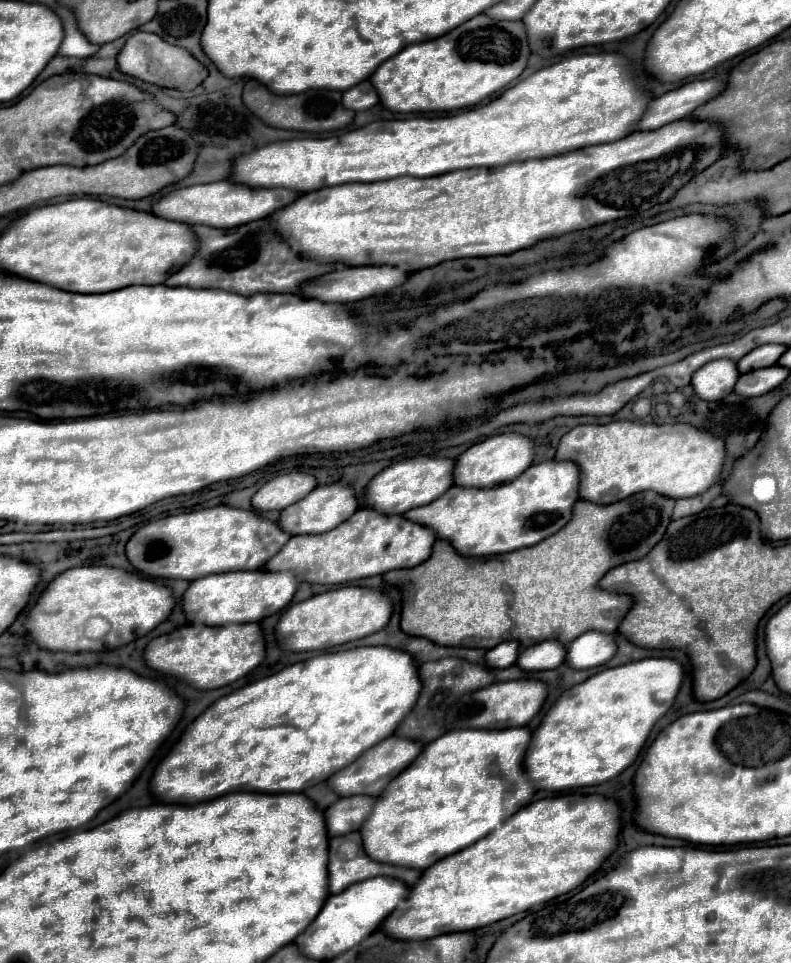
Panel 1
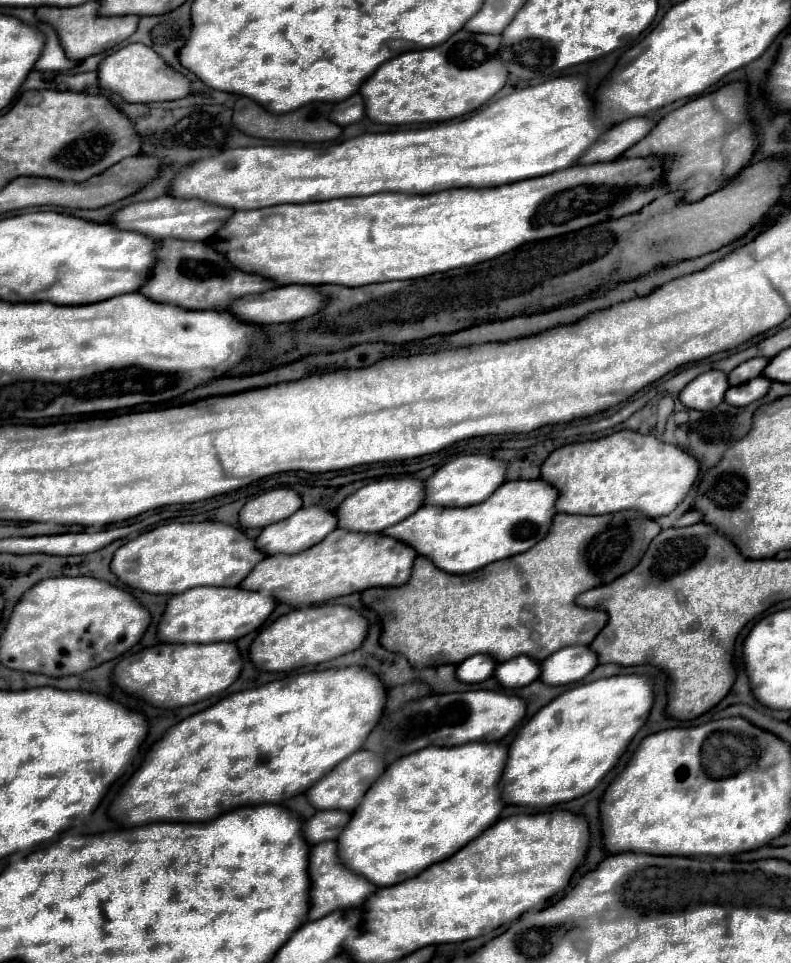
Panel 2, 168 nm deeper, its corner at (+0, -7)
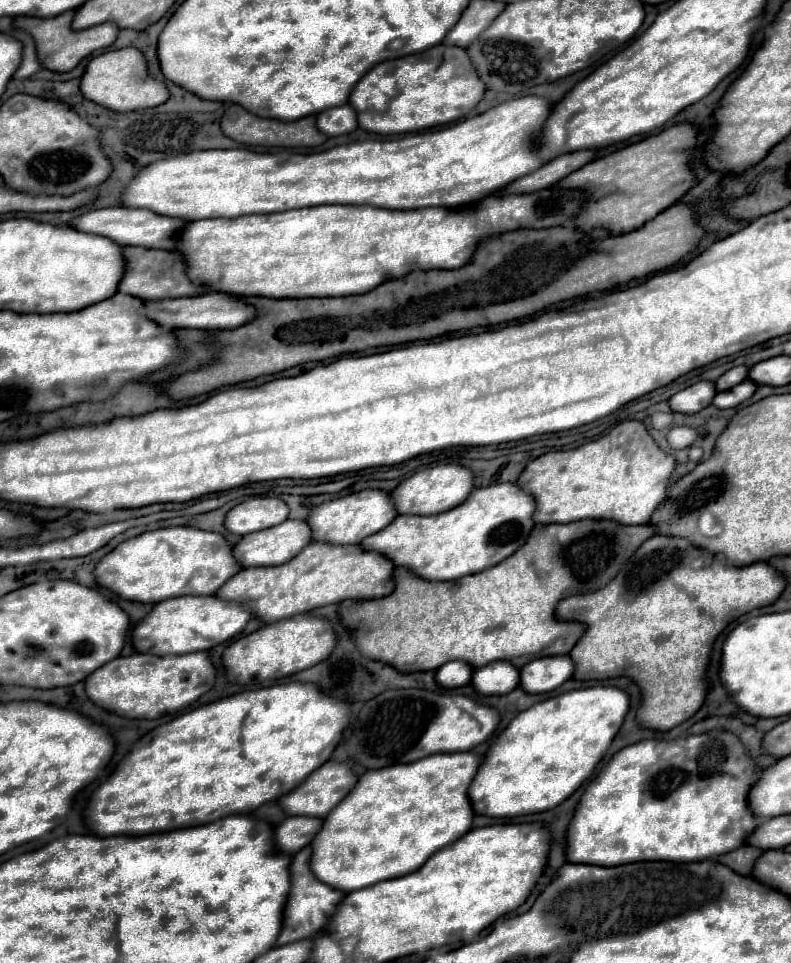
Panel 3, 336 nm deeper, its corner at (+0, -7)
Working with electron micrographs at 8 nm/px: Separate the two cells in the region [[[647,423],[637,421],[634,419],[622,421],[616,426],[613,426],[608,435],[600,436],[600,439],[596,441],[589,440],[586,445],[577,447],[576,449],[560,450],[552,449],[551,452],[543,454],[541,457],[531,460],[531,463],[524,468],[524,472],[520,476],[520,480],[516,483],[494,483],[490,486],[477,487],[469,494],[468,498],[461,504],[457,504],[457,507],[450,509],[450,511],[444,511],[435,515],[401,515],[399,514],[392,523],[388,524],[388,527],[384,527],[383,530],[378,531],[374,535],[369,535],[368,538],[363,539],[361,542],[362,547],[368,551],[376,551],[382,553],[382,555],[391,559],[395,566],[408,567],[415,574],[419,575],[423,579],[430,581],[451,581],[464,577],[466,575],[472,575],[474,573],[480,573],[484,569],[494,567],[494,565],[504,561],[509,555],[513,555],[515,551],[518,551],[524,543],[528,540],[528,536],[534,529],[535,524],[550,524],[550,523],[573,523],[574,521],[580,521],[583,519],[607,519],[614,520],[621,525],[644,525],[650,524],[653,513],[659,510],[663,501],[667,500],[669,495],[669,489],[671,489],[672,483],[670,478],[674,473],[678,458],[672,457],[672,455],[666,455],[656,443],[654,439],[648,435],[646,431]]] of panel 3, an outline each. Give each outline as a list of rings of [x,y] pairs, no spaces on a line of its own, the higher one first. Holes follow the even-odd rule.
[[[623,420],[613,426],[608,435],[600,436],[596,441],[589,440],[590,443],[586,442],[586,445],[576,449],[552,449],[551,452],[531,460],[517,483],[535,499],[535,524],[565,524],[583,519],[614,520],[621,525],[650,524],[653,513],[667,500],[672,486],[670,478],[679,459],[666,455],[654,443],[654,439],[648,435],[644,427],[646,425],[645,421]]]
[[[494,483],[490,486],[477,487],[468,498],[457,507],[435,515],[401,515],[399,514],[388,527],[361,542],[368,551],[376,551],[391,559],[395,566],[408,567],[415,574],[430,581],[451,581],[480,573],[484,569],[504,561],[513,555],[528,540],[534,529],[534,515],[537,506],[534,497],[518,483]]]

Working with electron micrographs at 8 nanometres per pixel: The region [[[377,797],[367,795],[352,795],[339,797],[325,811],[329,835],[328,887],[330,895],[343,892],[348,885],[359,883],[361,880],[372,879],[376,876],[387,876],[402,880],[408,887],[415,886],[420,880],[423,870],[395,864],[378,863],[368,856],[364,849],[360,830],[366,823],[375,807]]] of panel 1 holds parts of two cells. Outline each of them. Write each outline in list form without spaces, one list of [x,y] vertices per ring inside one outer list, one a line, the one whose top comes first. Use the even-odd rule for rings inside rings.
[[[352,795],[339,797],[325,811],[329,837],[360,831],[375,807],[377,797]]]
[[[360,831],[350,832],[348,835],[329,837],[329,881],[328,887],[330,895],[343,892],[348,885],[359,883],[361,880],[372,879],[376,876],[387,876],[402,880],[408,887],[415,886],[420,880],[423,870],[395,864],[378,863],[368,856],[364,849],[362,835]]]

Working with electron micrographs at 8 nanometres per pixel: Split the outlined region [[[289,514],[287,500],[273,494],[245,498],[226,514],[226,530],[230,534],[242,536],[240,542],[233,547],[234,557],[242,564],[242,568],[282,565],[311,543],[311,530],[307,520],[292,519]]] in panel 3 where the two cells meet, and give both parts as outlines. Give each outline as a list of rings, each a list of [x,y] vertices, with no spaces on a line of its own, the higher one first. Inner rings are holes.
[[[258,495],[245,498],[228,514],[224,526],[236,535],[249,535],[269,527],[280,525],[289,519],[290,507],[282,496]]]
[[[289,518],[275,527],[243,535],[233,553],[242,568],[269,567],[290,561],[310,543],[307,520]]]

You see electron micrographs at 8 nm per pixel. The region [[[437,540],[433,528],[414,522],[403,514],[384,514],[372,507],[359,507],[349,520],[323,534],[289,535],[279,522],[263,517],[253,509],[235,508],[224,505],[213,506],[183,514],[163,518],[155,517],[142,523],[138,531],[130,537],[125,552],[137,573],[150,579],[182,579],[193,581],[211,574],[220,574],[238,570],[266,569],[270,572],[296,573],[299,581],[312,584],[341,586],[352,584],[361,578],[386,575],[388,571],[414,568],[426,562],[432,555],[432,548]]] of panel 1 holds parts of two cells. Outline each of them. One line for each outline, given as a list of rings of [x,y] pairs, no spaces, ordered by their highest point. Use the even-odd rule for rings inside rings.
[[[222,503],[219,506],[213,506],[213,508],[208,507],[163,518],[155,517],[153,520],[142,523],[138,527],[138,531],[128,540],[125,552],[130,564],[141,575],[146,575],[150,579],[182,579],[191,582],[211,574],[263,569],[263,566],[280,552],[290,538],[292,536],[280,528],[278,521],[267,520],[261,512],[253,509],[235,508],[235,506]]]
[[[359,507],[349,520],[323,534],[299,534],[292,536],[278,554],[274,555],[263,569],[270,572],[296,573],[299,581],[312,584],[341,586],[352,584],[361,578],[386,575],[388,571],[397,569],[414,568],[426,562],[432,555],[432,548],[437,540],[433,528],[414,522],[403,514],[384,514],[372,507]]]

